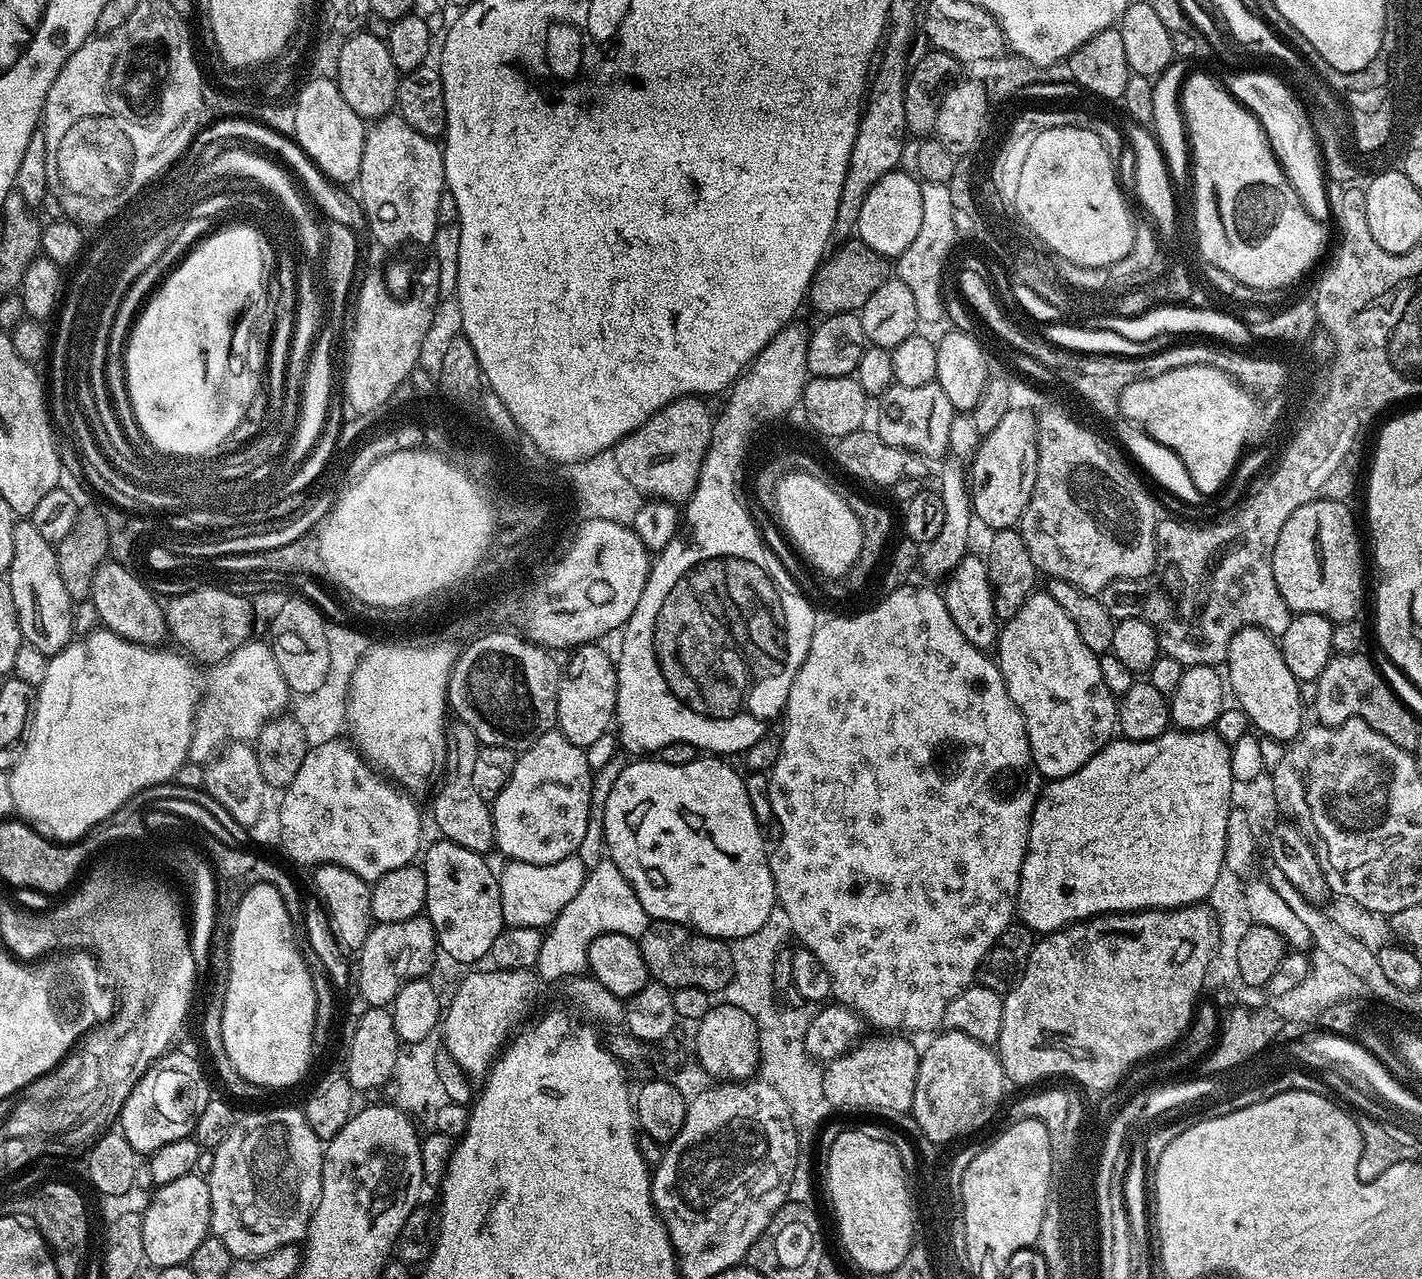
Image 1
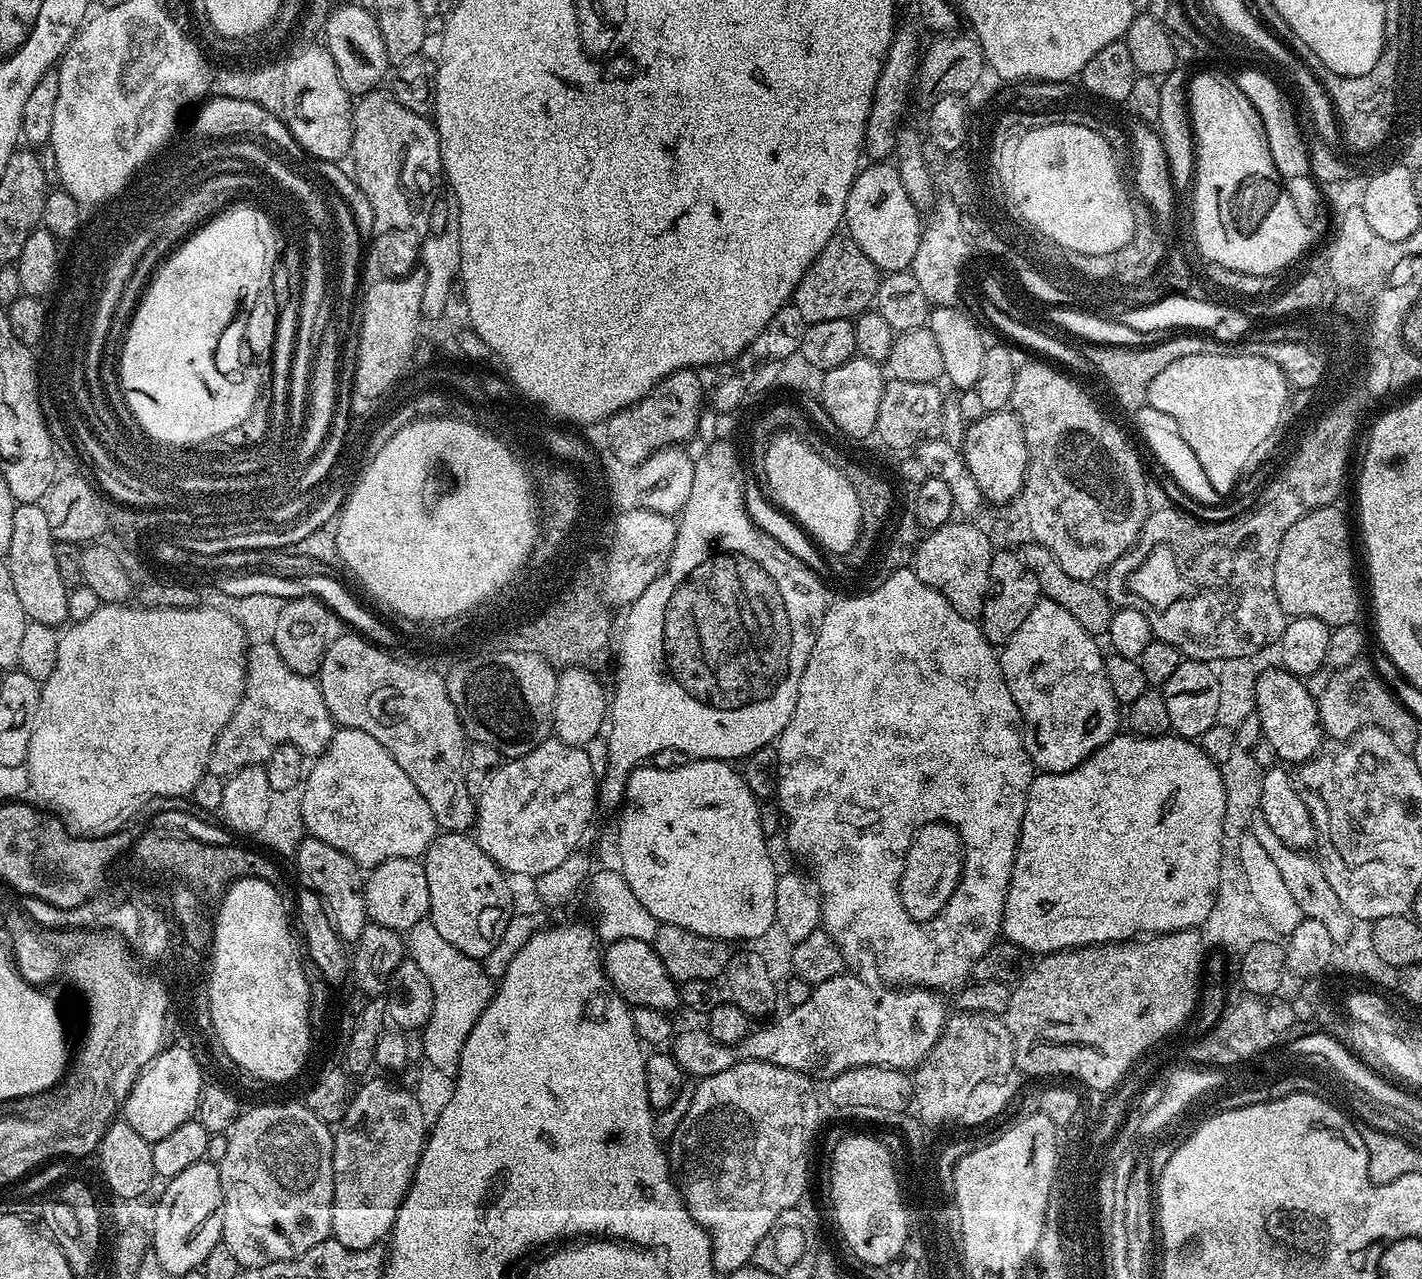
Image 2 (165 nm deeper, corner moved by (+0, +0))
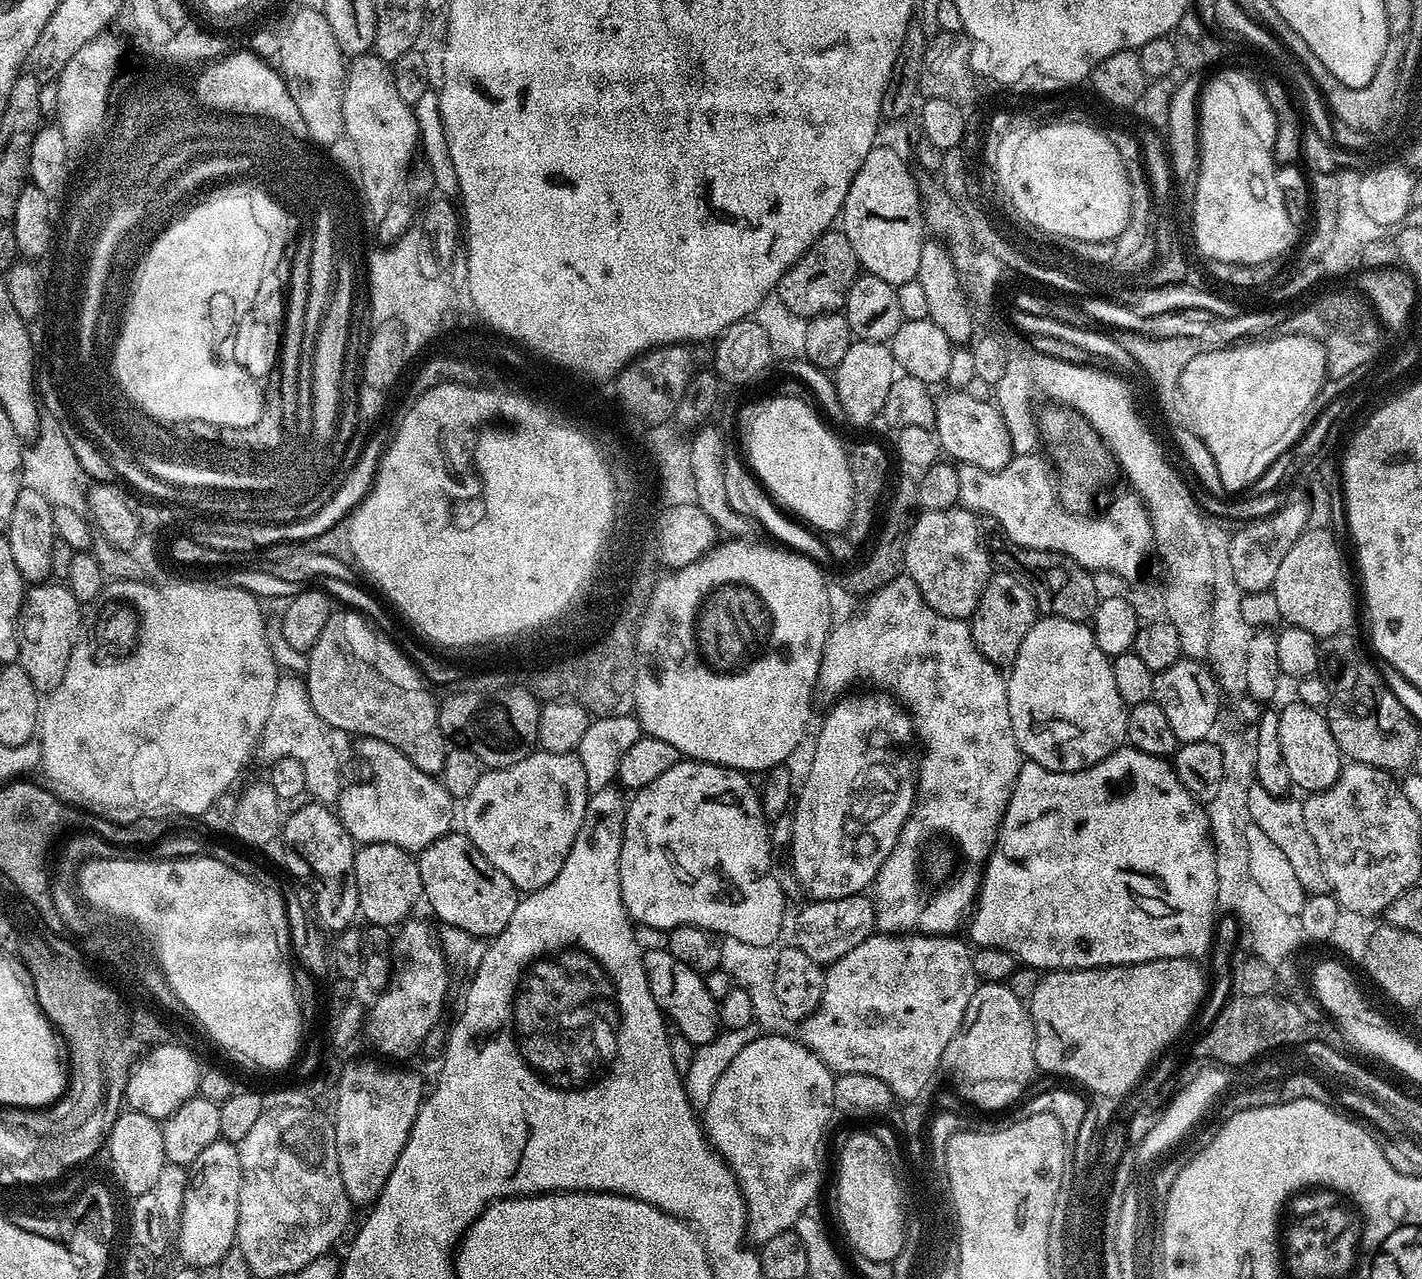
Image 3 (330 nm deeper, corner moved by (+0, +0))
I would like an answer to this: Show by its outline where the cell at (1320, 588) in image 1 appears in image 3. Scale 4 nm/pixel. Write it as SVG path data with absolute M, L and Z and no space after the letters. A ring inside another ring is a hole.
M1327 527L1305 530L1298 542L1290 546L1270 591L1278 602L1279 619L1285 625L1310 630L1318 638L1349 631L1356 620L1356 600L1352 597L1352 580L1340 553L1340 544Z

